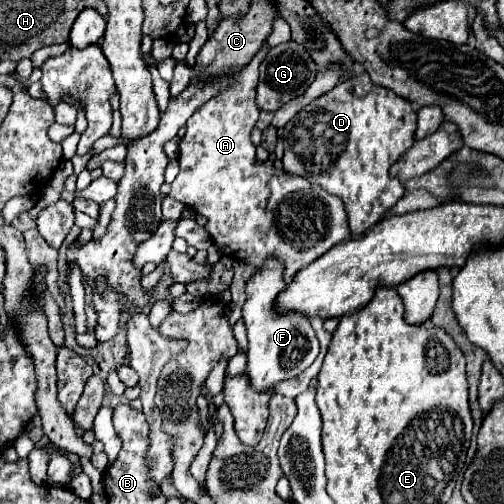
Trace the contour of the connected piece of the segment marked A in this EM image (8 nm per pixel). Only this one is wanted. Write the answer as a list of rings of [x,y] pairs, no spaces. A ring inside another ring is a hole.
[[[262,48],[250,60],[248,68],[244,68],[242,74],[236,78],[236,84],[210,98],[200,110],[190,116],[190,120],[186,122],[186,134],[180,140],[178,148],[180,174],[170,184],[168,196],[182,204],[188,204],[190,208],[194,208],[196,214],[206,218],[206,232],[212,236],[222,254],[252,264],[256,268],[262,268],[268,256],[276,256],[284,264],[284,280],[290,280],[300,268],[320,258],[332,246],[348,240],[350,228],[344,204],[338,196],[324,192],[324,188],[320,188],[318,184],[310,184],[302,176],[294,176],[274,168],[272,160],[256,160],[256,146],[250,140],[252,126],[248,128],[248,122],[256,122],[260,114],[254,104],[254,90],[258,84],[258,66],[264,60],[266,52],[268,48]]]

